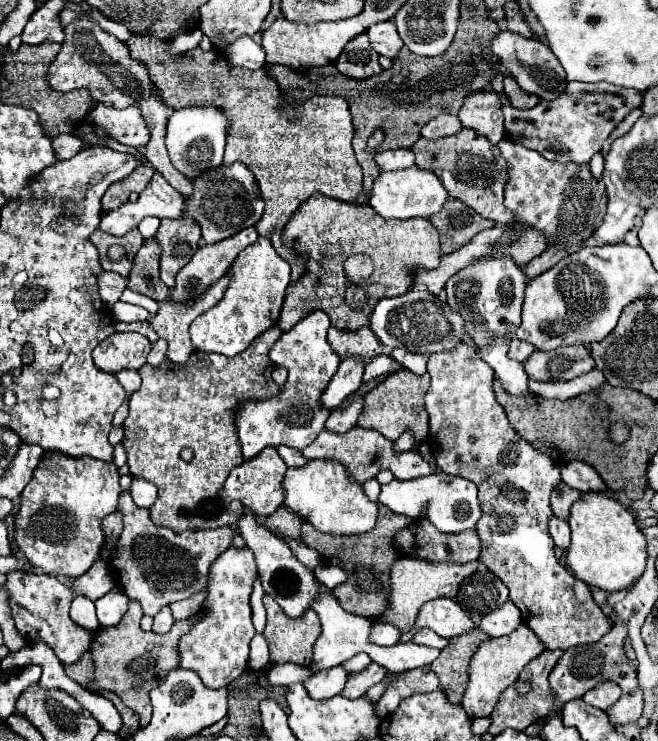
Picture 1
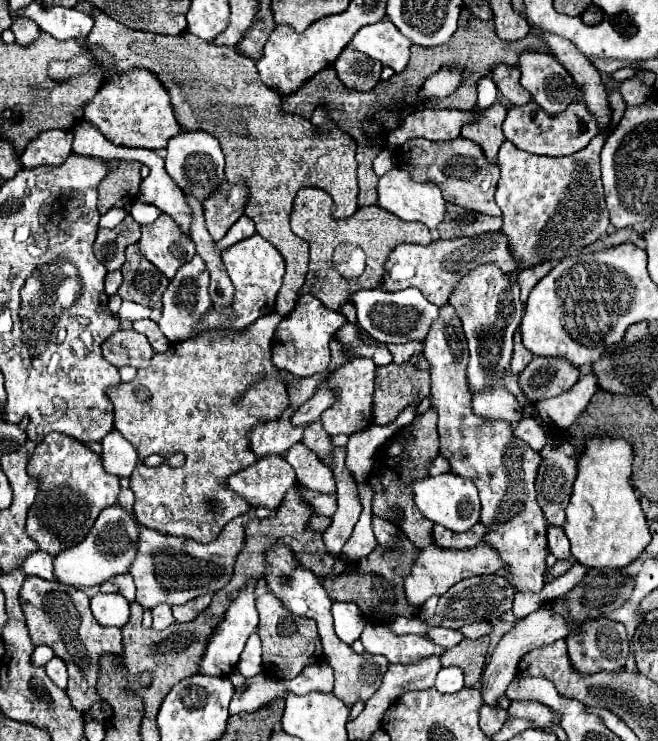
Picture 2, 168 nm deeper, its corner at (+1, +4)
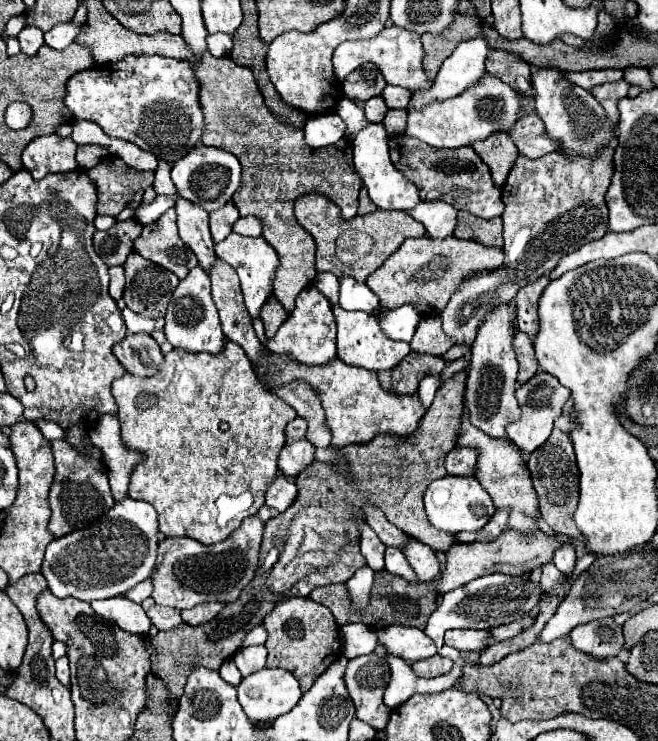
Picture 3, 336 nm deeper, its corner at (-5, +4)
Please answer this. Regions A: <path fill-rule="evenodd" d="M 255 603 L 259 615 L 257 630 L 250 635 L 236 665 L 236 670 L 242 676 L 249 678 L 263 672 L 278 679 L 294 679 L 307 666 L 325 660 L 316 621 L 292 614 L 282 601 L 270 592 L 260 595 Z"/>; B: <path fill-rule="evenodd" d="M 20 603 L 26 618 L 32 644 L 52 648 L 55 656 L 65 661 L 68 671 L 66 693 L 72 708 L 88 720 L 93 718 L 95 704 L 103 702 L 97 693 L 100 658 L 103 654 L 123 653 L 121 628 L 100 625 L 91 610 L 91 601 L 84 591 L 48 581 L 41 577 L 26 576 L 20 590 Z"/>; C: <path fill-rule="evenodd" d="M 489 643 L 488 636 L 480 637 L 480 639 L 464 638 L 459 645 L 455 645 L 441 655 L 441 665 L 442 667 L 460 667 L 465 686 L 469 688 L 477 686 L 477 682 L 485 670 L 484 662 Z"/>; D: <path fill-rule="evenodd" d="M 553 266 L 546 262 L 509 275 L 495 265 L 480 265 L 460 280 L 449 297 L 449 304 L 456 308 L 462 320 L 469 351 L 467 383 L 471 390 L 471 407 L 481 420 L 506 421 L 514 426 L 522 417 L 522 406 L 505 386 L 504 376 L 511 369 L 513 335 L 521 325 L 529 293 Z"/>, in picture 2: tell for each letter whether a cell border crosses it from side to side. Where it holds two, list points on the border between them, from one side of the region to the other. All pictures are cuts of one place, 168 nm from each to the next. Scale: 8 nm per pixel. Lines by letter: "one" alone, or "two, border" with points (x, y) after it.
A: two, border (256, 631), (260, 639), (261, 667), (263, 671)
B: one
C: one
D: two, border (515, 275), (514, 277), (519, 287), (519, 300), (523, 305)

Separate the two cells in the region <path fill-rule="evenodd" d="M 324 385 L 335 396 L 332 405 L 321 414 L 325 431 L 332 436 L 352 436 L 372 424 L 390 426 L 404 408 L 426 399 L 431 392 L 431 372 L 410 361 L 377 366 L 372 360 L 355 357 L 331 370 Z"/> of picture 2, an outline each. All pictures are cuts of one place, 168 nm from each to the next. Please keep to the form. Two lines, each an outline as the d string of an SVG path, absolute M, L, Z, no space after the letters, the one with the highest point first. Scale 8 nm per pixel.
M355 357L340 364L325 380L324 385L333 391L335 401L321 414L321 422L328 434L334 436L343 434L352 436L374 424L373 419L373 392L377 365L367 358Z
M410 361L405 363L390 363L386 366L377 366L373 392L373 419L374 424L390 426L404 408L413 403L426 399L431 392L431 372L429 368L419 368Z

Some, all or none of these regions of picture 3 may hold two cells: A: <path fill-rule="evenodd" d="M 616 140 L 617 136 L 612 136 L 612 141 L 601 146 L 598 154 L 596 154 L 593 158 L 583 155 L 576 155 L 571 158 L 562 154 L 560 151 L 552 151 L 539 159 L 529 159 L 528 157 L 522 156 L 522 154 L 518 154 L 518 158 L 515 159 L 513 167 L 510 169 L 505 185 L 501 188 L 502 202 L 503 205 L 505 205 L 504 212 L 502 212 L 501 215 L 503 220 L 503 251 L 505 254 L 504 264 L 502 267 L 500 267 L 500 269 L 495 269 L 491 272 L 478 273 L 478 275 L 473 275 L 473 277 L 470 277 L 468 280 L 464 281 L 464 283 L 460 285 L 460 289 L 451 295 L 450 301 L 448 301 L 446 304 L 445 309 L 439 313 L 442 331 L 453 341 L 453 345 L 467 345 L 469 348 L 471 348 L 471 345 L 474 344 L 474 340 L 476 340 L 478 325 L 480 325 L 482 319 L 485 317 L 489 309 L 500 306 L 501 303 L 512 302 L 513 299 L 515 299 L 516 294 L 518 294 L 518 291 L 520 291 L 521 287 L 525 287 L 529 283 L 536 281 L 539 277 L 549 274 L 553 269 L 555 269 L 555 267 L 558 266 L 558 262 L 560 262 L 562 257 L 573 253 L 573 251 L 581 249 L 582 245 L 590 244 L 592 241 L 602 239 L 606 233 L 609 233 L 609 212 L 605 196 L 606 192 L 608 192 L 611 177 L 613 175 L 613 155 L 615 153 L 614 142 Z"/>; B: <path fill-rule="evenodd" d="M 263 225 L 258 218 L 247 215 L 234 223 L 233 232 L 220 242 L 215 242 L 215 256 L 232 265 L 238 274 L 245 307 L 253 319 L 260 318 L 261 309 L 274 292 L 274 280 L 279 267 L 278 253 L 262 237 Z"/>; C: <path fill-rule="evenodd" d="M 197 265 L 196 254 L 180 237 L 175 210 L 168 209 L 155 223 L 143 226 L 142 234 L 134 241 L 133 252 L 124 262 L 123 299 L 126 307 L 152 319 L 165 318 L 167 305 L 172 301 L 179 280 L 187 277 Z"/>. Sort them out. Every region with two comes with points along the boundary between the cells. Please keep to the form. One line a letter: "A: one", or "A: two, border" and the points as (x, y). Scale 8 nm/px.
A: one
B: two, border (233, 232), (254, 237), (260, 236)
C: two, border (133, 251), (135, 250), (145, 258), (164, 266), (179, 279)

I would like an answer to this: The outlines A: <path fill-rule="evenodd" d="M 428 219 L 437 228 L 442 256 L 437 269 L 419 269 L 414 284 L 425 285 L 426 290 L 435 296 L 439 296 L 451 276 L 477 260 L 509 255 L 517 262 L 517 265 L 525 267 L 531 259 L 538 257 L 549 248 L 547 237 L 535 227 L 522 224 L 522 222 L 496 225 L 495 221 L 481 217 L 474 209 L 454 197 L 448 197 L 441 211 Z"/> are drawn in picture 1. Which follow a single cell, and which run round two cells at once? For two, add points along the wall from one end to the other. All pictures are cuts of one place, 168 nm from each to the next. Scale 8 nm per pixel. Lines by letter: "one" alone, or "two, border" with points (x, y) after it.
A: two, border (495, 224), (477, 232), (465, 244), (450, 253), (442, 254)

